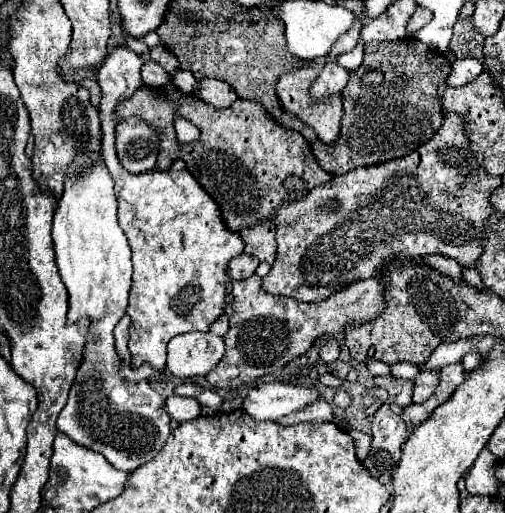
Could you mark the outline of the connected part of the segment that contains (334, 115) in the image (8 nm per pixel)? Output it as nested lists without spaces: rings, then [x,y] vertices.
[[[325,58],[303,60],[303,66],[299,70],[291,70],[291,72],[287,72],[287,74],[283,74],[279,78],[279,82],[277,82],[277,96],[283,102],[283,108],[287,112],[291,112],[297,118],[301,118],[303,122],[307,122],[315,130],[315,134],[319,136],[319,140],[325,142],[325,144],[329,144],[329,142],[335,142],[337,136],[339,136],[339,122],[341,122],[343,108],[341,108],[341,96],[339,94],[333,94],[333,96],[329,96],[323,102],[317,102],[309,94],[309,88],[317,80],[317,76],[321,74],[323,66],[325,66]]]

